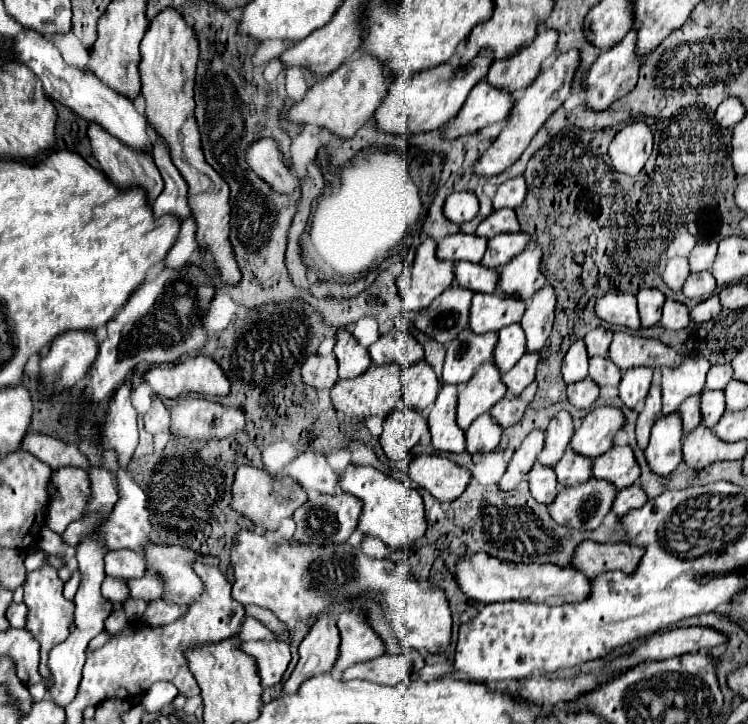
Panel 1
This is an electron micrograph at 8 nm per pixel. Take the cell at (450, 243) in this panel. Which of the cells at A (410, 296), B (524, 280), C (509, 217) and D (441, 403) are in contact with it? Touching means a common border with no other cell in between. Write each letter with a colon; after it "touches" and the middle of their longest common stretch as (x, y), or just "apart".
A: touches (442, 258)
B: apart
C: touches (481, 235)
D: apart

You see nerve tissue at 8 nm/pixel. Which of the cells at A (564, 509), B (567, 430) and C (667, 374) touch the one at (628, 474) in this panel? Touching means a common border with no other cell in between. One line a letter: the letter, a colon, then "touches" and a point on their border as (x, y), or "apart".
A: touches (605, 480)
B: apart
C: apart

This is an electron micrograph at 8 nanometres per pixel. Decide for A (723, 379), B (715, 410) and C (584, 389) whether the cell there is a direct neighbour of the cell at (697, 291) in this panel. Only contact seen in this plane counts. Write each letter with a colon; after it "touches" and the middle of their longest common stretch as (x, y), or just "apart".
A: apart
B: apart
C: apart

